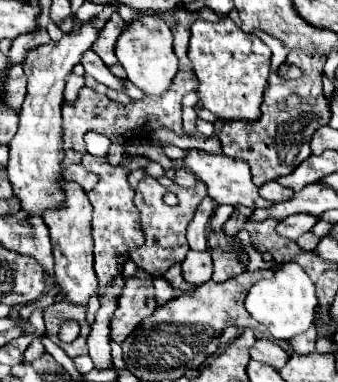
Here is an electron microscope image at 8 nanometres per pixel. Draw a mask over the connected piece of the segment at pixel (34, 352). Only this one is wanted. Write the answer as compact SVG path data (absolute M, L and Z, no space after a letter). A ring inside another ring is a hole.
M35 337L33 341L31 341L31 345L27 347L27 351L25 351L25 363L31 363L31 361L35 361L35 359L39 359L41 355L45 353L45 347L41 345L41 341Z

